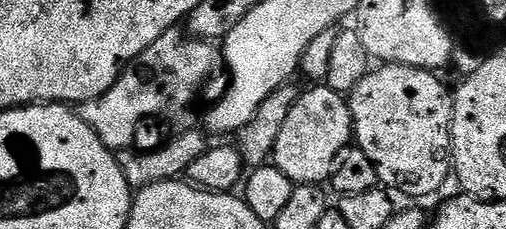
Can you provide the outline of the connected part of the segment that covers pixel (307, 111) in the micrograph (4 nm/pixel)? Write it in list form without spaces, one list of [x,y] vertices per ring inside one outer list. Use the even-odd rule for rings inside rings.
[[[325,85],[312,87],[315,87],[312,91],[304,90],[293,109],[289,109],[289,117],[285,117],[285,125],[281,125],[281,133],[277,136],[273,156],[274,166],[279,167],[281,173],[296,185],[326,184],[339,154],[353,143],[350,102]]]

